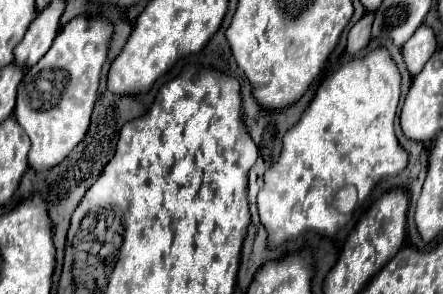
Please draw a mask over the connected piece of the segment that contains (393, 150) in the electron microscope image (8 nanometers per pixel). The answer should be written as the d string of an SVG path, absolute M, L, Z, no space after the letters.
M376 47L362 59L352 59L322 81L300 121L292 125L284 135L278 161L264 173L264 187L258 193L258 213L262 225L268 231L268 243L272 247L288 239L296 239L307 231L332 237L338 229L346 225L344 215L336 211L333 205L340 189L354 187L362 203L380 179L400 173L408 165L408 153L400 147L394 135L394 115L398 101L400 73L386 47Z

